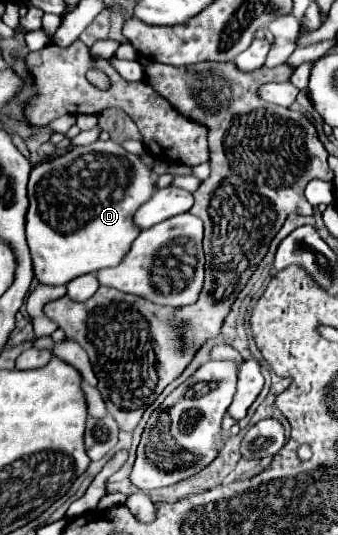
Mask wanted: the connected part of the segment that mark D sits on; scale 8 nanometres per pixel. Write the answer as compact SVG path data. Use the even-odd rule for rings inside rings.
M98 140L90 146L74 146L66 154L34 166L28 182L30 208L26 214L26 240L34 262L34 276L40 284L60 286L82 274L118 266L134 238L142 232L134 226L134 210L146 204L154 192L156 180L152 178L152 168L112 140Z

